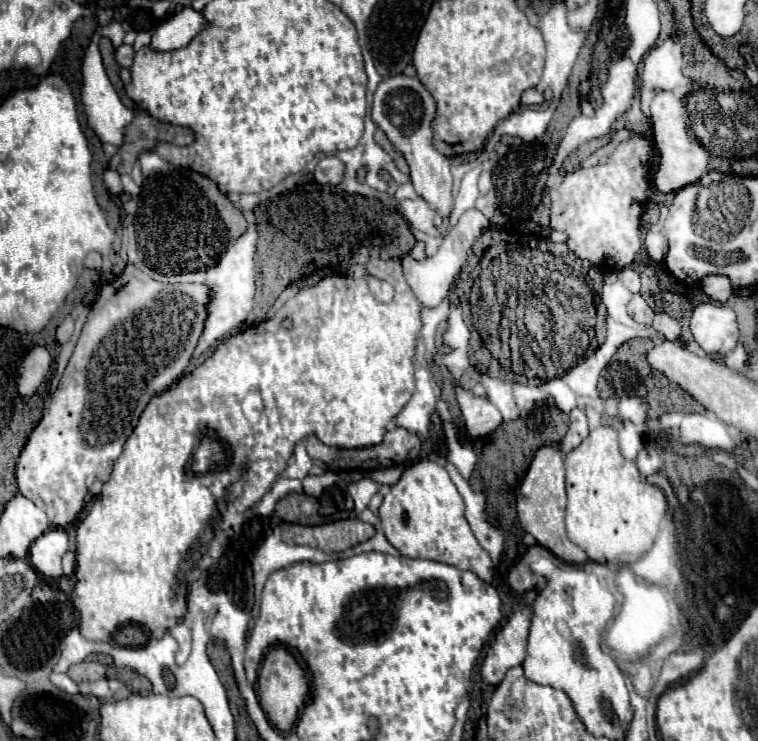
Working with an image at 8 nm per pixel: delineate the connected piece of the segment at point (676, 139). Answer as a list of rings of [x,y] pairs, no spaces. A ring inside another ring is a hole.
[[[662,91],[652,101],[652,131],[654,131],[654,143],[660,151],[660,165],[654,177],[656,189],[660,193],[674,193],[686,185],[698,183],[700,177],[708,171],[710,153],[708,149],[690,135],[688,115],[686,115],[686,99],[676,97],[672,91]]]

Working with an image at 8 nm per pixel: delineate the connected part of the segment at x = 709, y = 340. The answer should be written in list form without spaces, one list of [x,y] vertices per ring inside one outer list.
[[[716,303],[696,305],[690,317],[690,329],[709,355],[729,352],[730,342],[739,342],[740,338],[735,312]]]

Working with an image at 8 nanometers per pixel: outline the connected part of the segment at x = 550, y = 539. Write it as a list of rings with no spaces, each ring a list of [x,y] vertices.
[[[540,447],[528,467],[528,473],[518,491],[518,519],[522,527],[536,537],[536,541],[550,549],[558,559],[566,563],[584,563],[588,557],[578,545],[568,541],[564,531],[564,511],[566,511],[566,489],[564,489],[564,465],[562,451],[556,447]]]

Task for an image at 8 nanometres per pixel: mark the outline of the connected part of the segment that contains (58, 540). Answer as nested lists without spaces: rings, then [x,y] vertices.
[[[52,529],[38,537],[30,547],[30,563],[44,577],[62,575],[62,557],[68,551],[68,533],[64,529]]]

